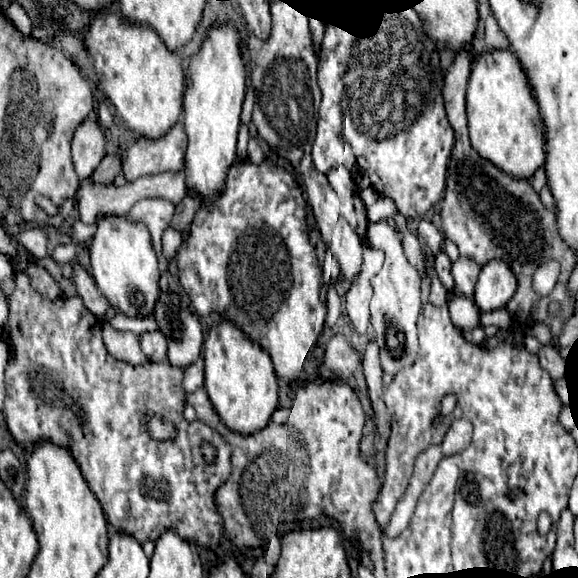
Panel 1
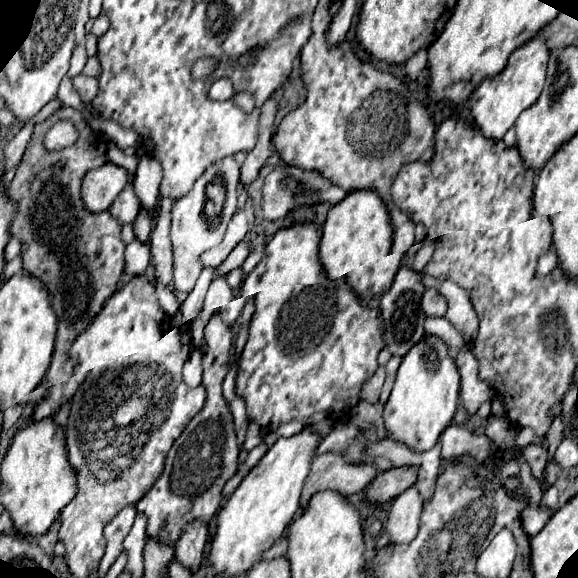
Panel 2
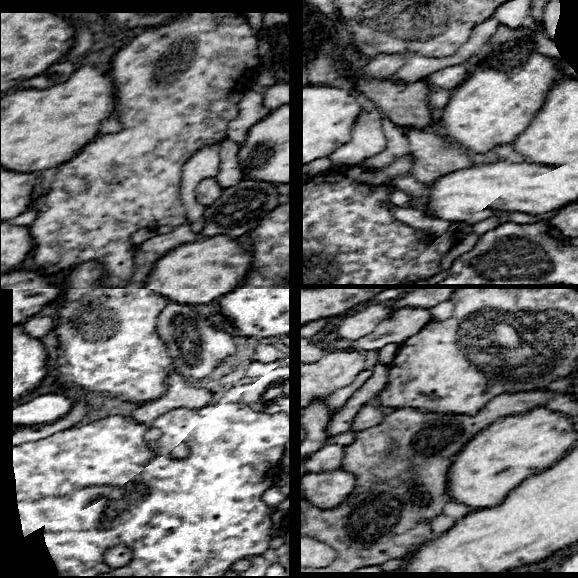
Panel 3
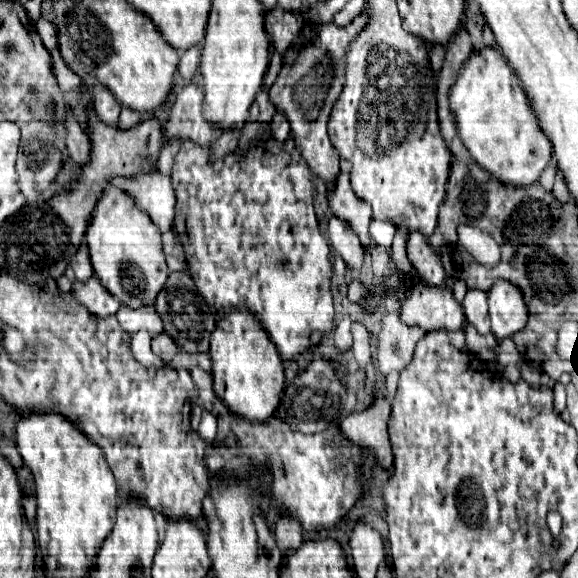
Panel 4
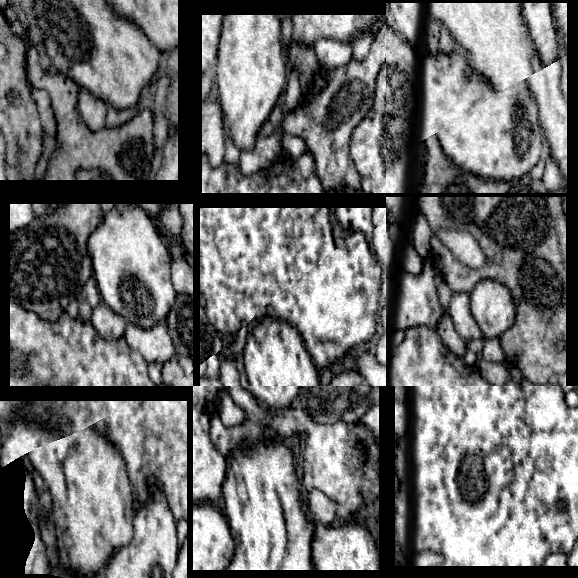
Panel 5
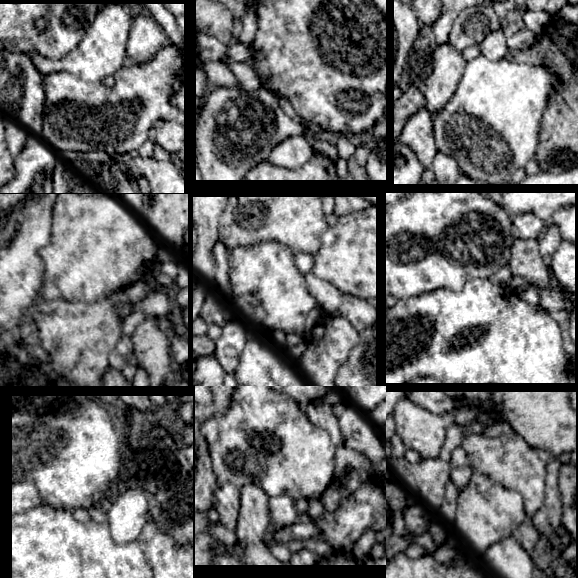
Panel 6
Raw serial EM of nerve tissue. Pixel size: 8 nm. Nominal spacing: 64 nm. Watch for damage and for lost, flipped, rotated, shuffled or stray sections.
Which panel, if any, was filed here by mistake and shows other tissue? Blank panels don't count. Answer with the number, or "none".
6

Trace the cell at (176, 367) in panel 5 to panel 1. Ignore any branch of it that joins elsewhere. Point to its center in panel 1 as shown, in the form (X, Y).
(155, 346)

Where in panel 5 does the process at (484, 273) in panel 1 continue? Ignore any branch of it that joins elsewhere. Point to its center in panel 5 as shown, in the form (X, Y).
(493, 310)

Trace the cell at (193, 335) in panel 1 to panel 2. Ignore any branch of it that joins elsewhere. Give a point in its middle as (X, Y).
(404, 317)

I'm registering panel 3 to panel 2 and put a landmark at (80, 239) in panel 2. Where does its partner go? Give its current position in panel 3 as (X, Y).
(386, 469)

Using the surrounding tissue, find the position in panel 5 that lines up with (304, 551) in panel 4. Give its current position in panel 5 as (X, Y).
(328, 535)

